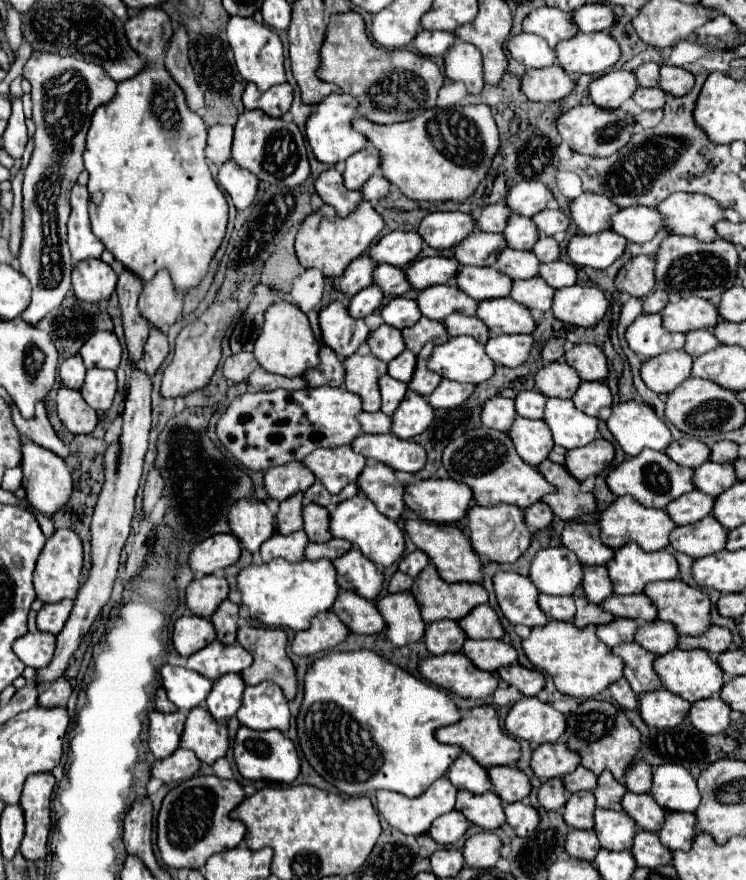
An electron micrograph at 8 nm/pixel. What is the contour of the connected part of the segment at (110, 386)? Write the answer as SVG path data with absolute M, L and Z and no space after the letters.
M91 368L87 370L85 384L81 388L83 400L99 414L107 412L115 400L117 394L117 378L113 370L101 370Z

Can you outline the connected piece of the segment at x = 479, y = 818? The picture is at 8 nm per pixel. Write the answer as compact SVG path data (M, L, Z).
M461 790L457 794L455 808L461 810L469 822L473 822L481 828L487 828L487 830L495 830L505 824L503 804L495 792L473 794L473 792Z

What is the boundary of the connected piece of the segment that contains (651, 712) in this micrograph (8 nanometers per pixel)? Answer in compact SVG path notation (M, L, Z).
M665 688L639 696L641 718L655 728L673 728L681 724L689 708L691 704L687 700L681 700L681 696L675 696Z

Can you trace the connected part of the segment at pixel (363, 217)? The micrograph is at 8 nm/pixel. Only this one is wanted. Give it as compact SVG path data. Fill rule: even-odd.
M361 202L359 208L347 218L337 216L337 212L329 204L325 204L319 212L309 214L301 224L295 240L295 252L299 262L317 262L317 270L321 270L323 276L339 278L349 266L349 262L359 258L371 246L371 242L379 236L383 226L383 218L375 212L375 208L369 202Z

